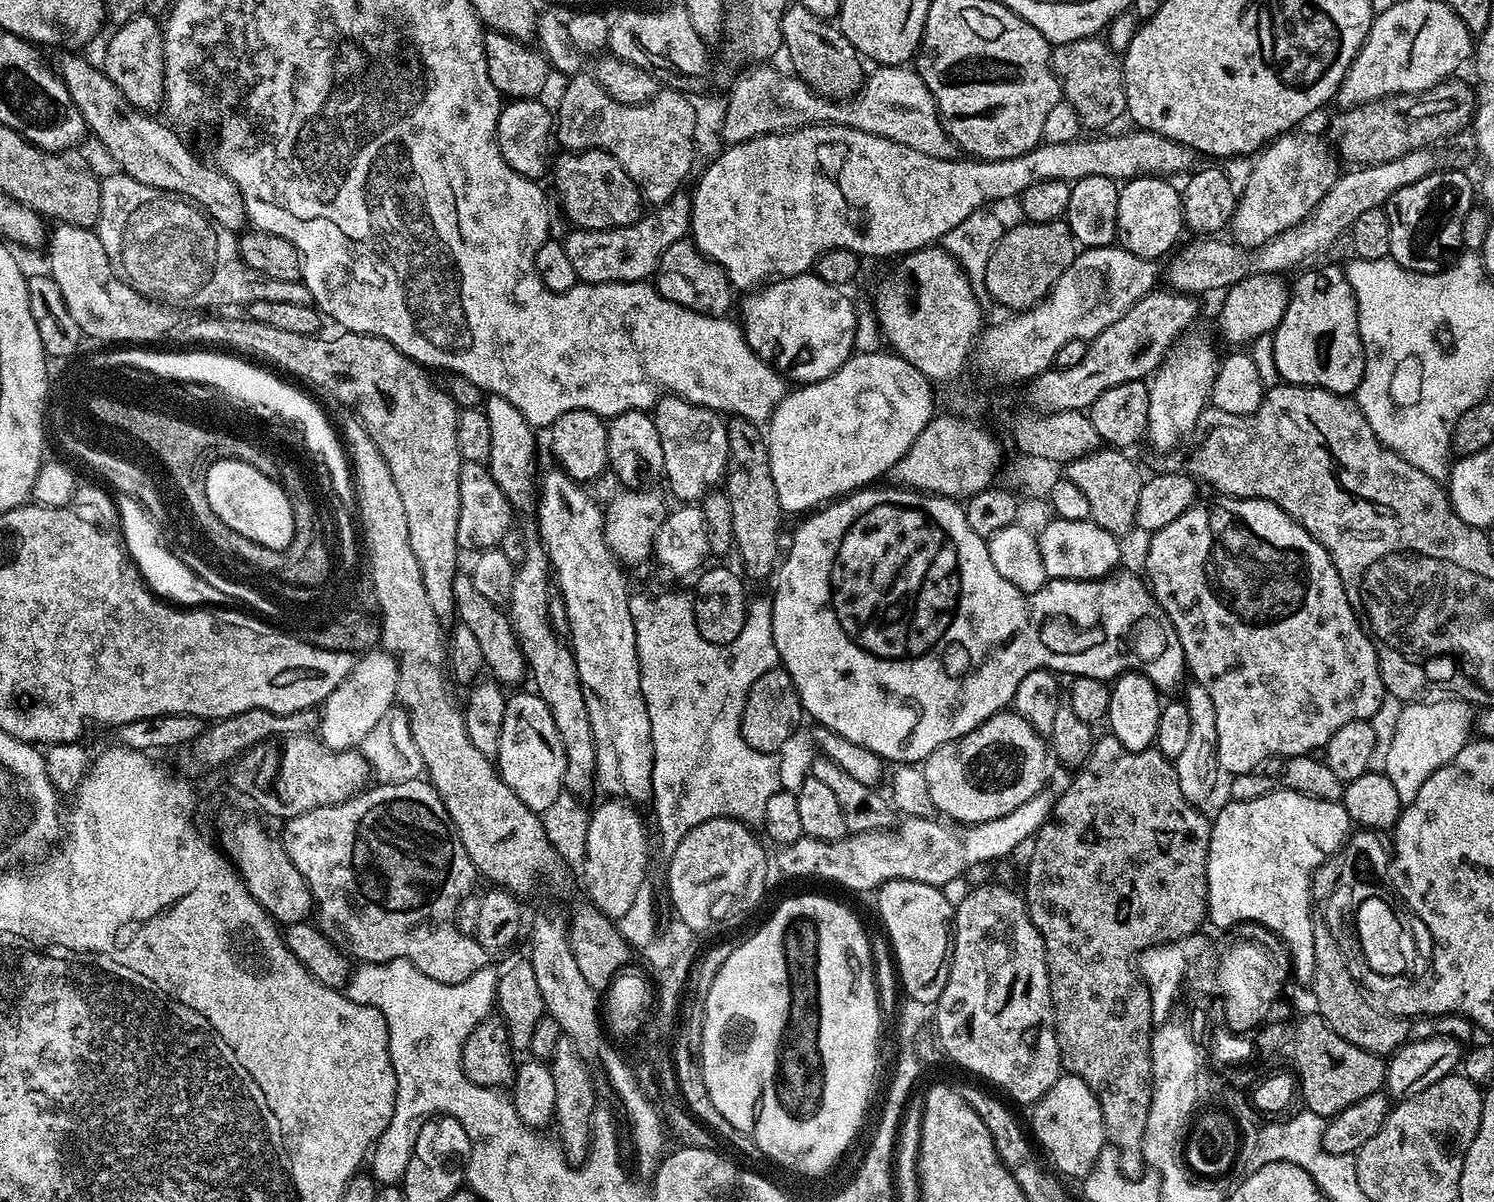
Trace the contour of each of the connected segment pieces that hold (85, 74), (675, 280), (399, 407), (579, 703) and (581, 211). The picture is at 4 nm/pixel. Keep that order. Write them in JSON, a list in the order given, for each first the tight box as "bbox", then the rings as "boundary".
[{"bbox":[58,54,250,234],"boundary":[[[80,54],[61,56],[64,56],[60,60],[60,68],[58,67],[61,82],[66,86],[66,90],[70,90],[70,98],[74,98],[74,106],[78,106],[82,114],[85,129],[100,139],[101,146],[108,151],[109,158],[116,163],[115,167],[119,171],[146,186],[170,190],[182,194],[188,200],[195,200],[208,215],[214,217],[222,226],[226,226],[226,230],[239,234],[249,227],[250,221],[246,214],[246,202],[242,202],[242,192],[238,190],[238,186],[234,186],[234,182],[230,182],[230,178],[226,178],[224,172],[211,163],[200,168],[199,158],[184,145],[183,138],[174,129],[167,128],[162,121],[155,120],[155,115],[142,112],[131,104],[122,94],[122,90],[118,90],[118,86],[114,86],[114,82],[110,82],[107,74],[97,65],[95,68],[90,61],[83,60]]]},{"bbox":[654,239,734,317],"boundary":[[[691,239],[674,242],[674,246],[670,246],[666,254],[662,254],[660,264],[656,268],[654,286],[670,302],[694,310],[698,314],[727,317],[731,313],[728,311],[732,308],[734,289],[728,282],[728,275],[714,261],[702,255]]]},{"bbox":[184,314,462,622],"boundary":[[[200,314],[184,328],[184,336],[193,340],[196,346],[219,346],[232,354],[243,354],[260,362],[275,366],[281,373],[289,372],[297,381],[305,385],[313,384],[324,392],[329,392],[336,400],[345,400],[353,408],[361,424],[374,438],[378,450],[382,450],[382,458],[386,458],[386,466],[390,466],[390,474],[394,478],[394,486],[398,486],[398,494],[402,494],[402,506],[406,506],[406,524],[410,526],[410,548],[418,558],[422,570],[422,580],[426,586],[426,596],[430,598],[430,606],[434,606],[434,614],[441,622],[448,622],[456,616],[454,600],[454,578],[458,574],[456,568],[460,564],[462,549],[458,542],[458,514],[460,499],[458,498],[458,478],[462,457],[458,446],[458,407],[444,391],[439,383],[427,376],[421,365],[397,350],[390,341],[380,336],[367,336],[361,332],[341,331],[341,336],[332,336],[329,340],[320,340],[310,334],[293,334],[275,326],[266,326],[266,322],[254,322],[240,316],[224,316],[228,314]]]},{"bbox":[510,523,596,794],"boundary":[[[535,523],[523,525],[522,531],[528,537],[526,558],[515,569],[513,594],[510,601],[512,627],[520,640],[520,647],[528,661],[530,680],[533,680],[534,691],[550,706],[554,714],[554,726],[558,726],[558,738],[566,750],[566,774],[564,786],[573,794],[583,794],[594,788],[596,777],[596,747],[594,730],[590,726],[590,714],[586,710],[586,698],[578,678],[578,666],[572,656],[572,649],[565,644],[562,636],[555,632],[548,619],[548,600],[550,591],[550,565],[548,552],[537,535]]]},{"bbox":[550,148,642,230],"boundary":[[[597,148],[560,155],[564,156],[558,157],[557,160],[555,157],[554,167],[550,172],[550,181],[552,180],[553,186],[556,187],[556,196],[560,199],[560,208],[564,211],[565,218],[577,229],[587,230],[594,224],[594,220],[592,220],[593,204],[598,211],[612,216],[604,216],[598,220],[599,227],[623,228],[626,223],[625,218],[633,215],[631,212],[635,210],[636,203],[641,203],[642,197],[639,188],[630,178],[630,174],[626,174],[626,170],[622,170],[616,157]]]}]

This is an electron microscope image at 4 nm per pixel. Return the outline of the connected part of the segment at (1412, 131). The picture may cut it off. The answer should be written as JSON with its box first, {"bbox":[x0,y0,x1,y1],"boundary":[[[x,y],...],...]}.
{"bbox":[1328,78,1478,166],"boundary":[[[1449,78],[1424,92],[1402,92],[1398,96],[1384,96],[1381,100],[1337,111],[1328,132],[1339,159],[1348,166],[1390,162],[1410,151],[1435,145],[1435,140],[1458,135],[1467,124],[1469,127],[1473,123],[1478,96],[1456,79],[1460,78]]]}

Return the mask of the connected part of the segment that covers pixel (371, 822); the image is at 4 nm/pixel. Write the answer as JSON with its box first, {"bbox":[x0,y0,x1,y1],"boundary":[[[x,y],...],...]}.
{"bbox":[282,778,489,984],"boundary":[[[417,778],[401,784],[377,783],[375,786],[365,788],[358,795],[351,796],[346,802],[334,806],[322,806],[318,810],[298,814],[292,820],[285,820],[282,828],[284,828],[282,843],[286,854],[290,858],[290,862],[294,862],[298,874],[302,874],[302,878],[306,878],[308,888],[312,891],[312,902],[318,916],[320,912],[319,927],[326,930],[332,941],[344,949],[349,957],[357,956],[357,961],[366,964],[385,964],[391,960],[407,960],[409,964],[418,966],[418,970],[422,970],[422,974],[426,974],[426,978],[434,978],[434,982],[443,984],[466,982],[466,978],[470,978],[470,974],[478,974],[478,970],[489,967],[489,949],[480,945],[475,936],[462,934],[462,930],[458,930],[456,925],[458,906],[473,891],[472,883],[478,880],[478,873],[466,854],[466,846],[462,846],[462,838],[458,838],[458,830],[442,802],[442,798],[427,779]]]}

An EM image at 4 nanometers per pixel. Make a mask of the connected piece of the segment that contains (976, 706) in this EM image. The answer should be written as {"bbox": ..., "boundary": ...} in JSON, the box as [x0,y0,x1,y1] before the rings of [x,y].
{"bbox":[770,486,1186,765],"boundary":[[[869,486],[849,492],[843,498],[805,515],[792,536],[792,545],[789,548],[787,545],[786,555],[778,568],[779,575],[775,577],[776,593],[770,596],[774,646],[780,655],[780,664],[788,671],[798,690],[805,713],[813,716],[817,725],[842,734],[842,738],[858,746],[866,746],[866,750],[874,750],[881,761],[896,760],[892,762],[897,765],[919,765],[927,756],[934,754],[938,746],[970,734],[970,730],[986,722],[986,718],[1005,711],[1018,690],[1018,682],[1039,668],[1047,668],[1057,674],[1069,672],[1072,678],[1085,676],[1109,682],[1115,681],[1123,672],[1143,672],[1164,694],[1185,683],[1186,665],[1178,630],[1174,630],[1166,610],[1162,610],[1152,595],[1151,587],[1139,575],[1120,570],[1102,580],[1049,580],[1042,590],[1023,592],[1010,586],[1010,582],[994,570],[987,539],[974,534],[970,522],[966,522],[963,507],[955,499],[903,486],[880,487]]]}

